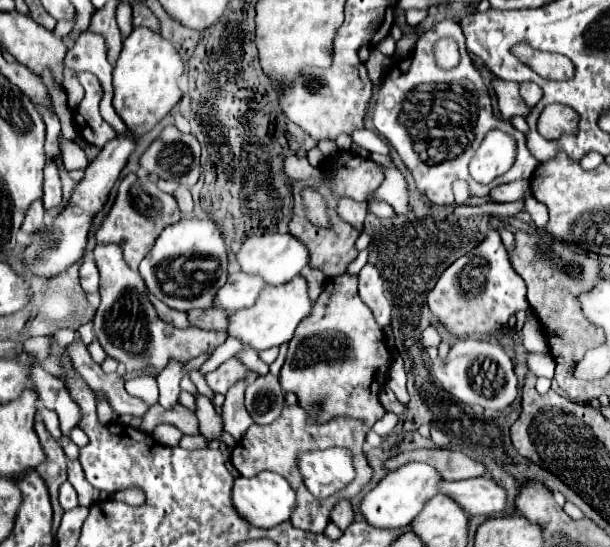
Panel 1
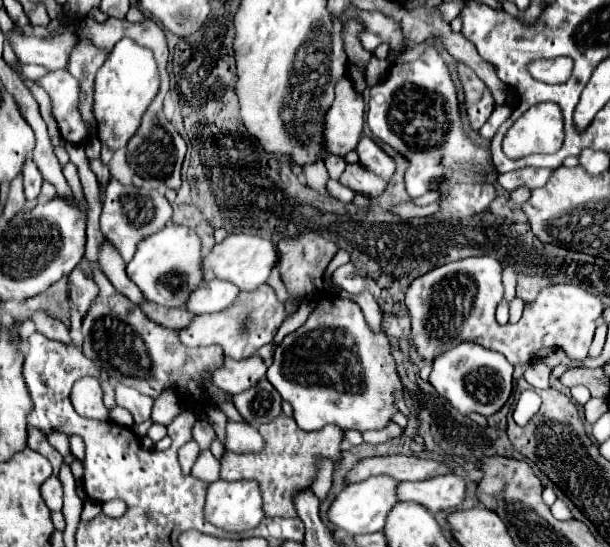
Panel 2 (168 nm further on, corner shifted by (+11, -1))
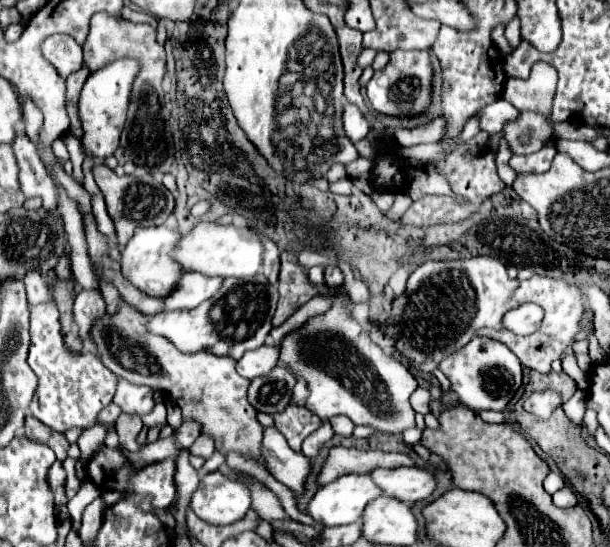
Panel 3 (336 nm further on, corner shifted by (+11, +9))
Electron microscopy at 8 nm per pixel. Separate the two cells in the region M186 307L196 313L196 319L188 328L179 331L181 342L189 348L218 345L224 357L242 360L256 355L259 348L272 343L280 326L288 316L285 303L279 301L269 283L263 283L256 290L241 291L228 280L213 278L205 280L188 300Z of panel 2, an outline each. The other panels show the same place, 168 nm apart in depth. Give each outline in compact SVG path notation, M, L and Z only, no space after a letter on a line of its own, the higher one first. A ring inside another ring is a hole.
M205 280L201 287L193 292L186 307L196 315L218 312L232 306L240 292L240 288L228 280Z
M263 283L256 290L242 291L235 303L225 310L209 314L196 315L196 319L188 328L179 331L181 342L189 348L218 345L222 348L224 357L242 360L256 355L259 348L272 343L280 326L288 316L285 303L279 301L269 283Z

